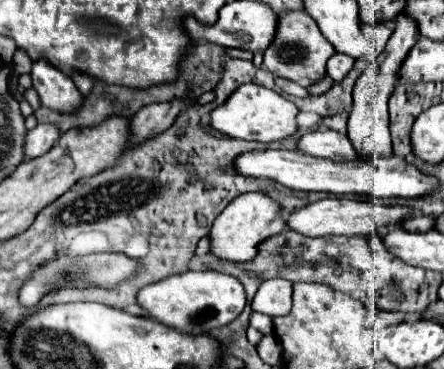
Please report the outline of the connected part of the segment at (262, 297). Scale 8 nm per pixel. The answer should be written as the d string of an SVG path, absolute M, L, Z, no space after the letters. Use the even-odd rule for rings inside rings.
M268 279L260 285L252 311L264 313L268 317L284 317L292 309L292 283L282 279Z

